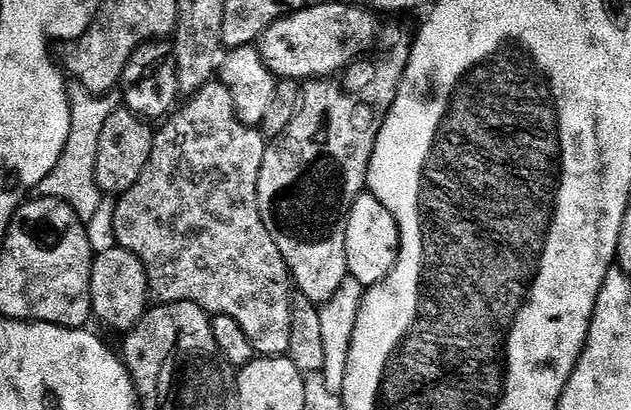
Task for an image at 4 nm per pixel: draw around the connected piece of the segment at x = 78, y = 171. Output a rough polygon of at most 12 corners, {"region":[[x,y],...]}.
{"region":[[74,80],[68,144],[39,195],[64,200],[82,222],[100,208],[100,135],[118,94]]}

